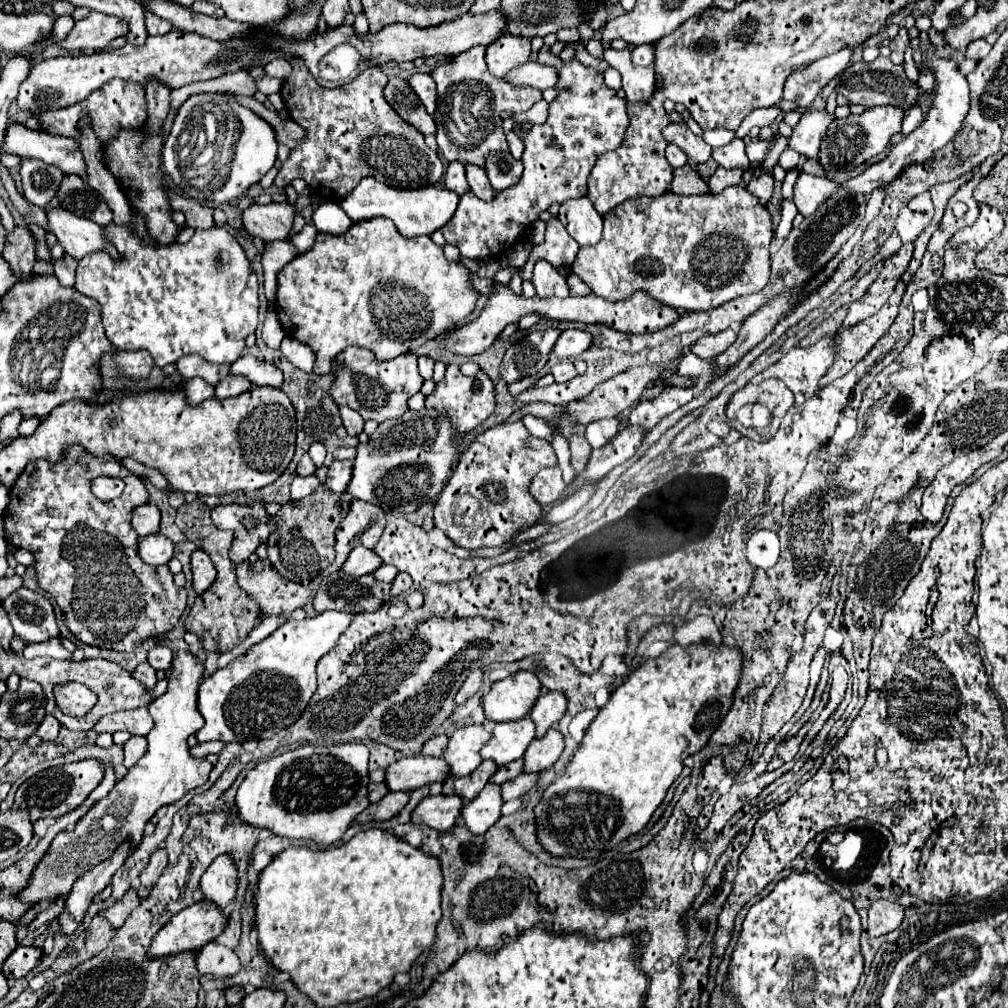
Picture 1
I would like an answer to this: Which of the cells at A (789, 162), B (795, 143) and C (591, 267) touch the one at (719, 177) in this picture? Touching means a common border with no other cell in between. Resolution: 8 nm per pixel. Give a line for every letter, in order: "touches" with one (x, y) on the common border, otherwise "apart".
A: apart
B: apart
C: touches (724, 188)

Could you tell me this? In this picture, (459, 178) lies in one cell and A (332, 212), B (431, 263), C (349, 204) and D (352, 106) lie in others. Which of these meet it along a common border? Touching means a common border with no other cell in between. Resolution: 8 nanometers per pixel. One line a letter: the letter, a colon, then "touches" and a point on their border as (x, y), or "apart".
A: apart
B: apart
C: touches (450, 190)
D: touches (444, 171)

